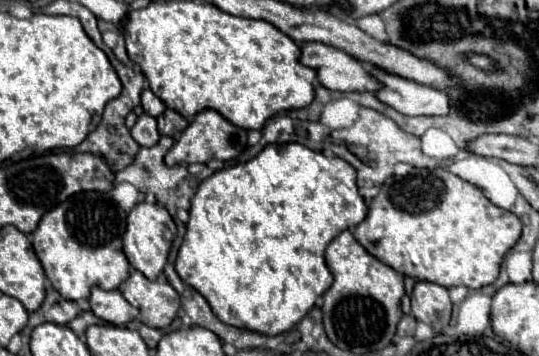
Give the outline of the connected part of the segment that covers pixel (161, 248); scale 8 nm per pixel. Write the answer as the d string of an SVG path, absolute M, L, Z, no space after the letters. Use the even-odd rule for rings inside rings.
M140 202L128 212L126 232L122 236L122 248L124 248L126 258L130 260L130 264L136 270L140 270L148 280L156 280L156 276L164 270L168 250L170 250L174 236L176 236L176 224L174 224L172 216L168 214L168 210L162 206L156 206L156 204Z

